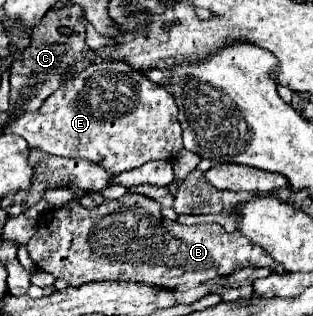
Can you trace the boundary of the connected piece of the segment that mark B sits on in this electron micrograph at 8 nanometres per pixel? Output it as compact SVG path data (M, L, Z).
M138 194L106 200L92 210L82 208L78 200L50 210L30 238L28 252L36 270L62 278L70 286L86 282L136 282L184 292L214 276L226 276L248 266L286 272L286 268L242 234L230 234L220 224L182 226L166 220L156 200Z

